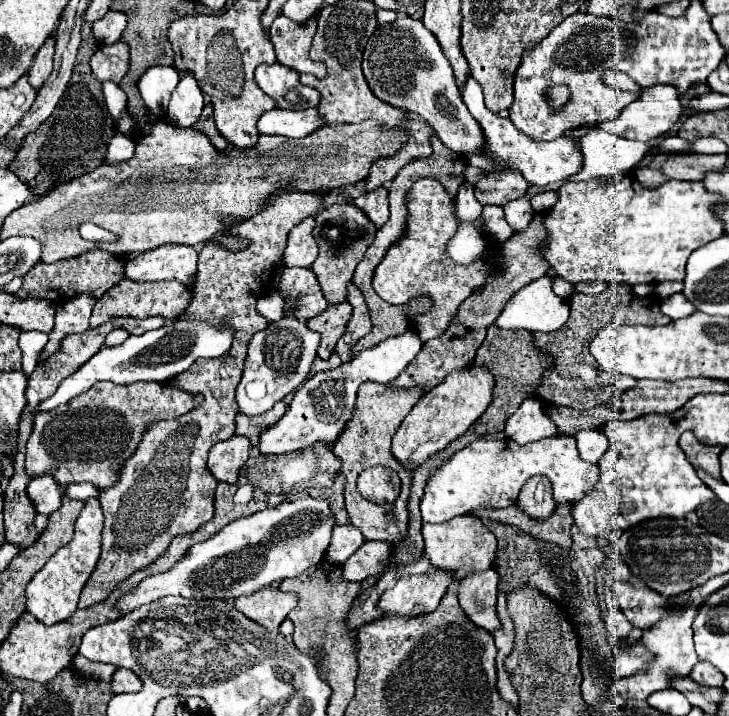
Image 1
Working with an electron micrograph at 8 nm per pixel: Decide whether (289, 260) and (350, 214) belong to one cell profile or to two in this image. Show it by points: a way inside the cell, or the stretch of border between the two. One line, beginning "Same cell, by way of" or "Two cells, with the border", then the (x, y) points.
Two cells, with the border (311, 268), (319, 255), (318, 242), (313, 234), (314, 227), (316, 226), (314, 217)

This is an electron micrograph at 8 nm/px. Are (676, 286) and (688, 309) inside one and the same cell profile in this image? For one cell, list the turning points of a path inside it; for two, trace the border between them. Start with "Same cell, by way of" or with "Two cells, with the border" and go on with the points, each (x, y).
Two cells, with the border (659, 301), (666, 299), (666, 297), (670, 297), (670, 295), (675, 295), (676, 293), (683, 292)

